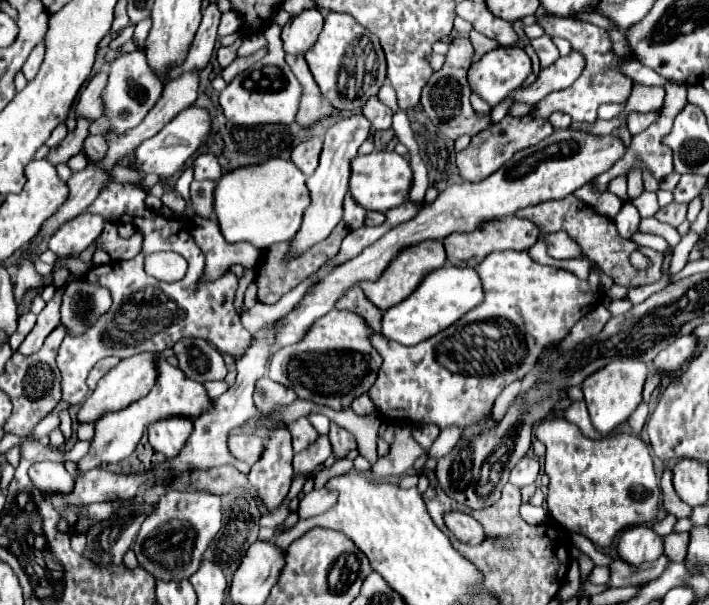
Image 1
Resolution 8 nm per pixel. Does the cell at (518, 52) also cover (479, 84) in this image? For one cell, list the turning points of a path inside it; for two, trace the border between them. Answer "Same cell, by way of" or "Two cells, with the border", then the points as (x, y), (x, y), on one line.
Same cell, by way of (501, 73), (488, 67), (483, 83)

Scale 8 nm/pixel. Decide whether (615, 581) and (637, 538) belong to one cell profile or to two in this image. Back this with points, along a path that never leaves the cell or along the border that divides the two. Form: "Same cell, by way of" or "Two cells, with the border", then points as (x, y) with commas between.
Two cells, with the border (620, 558), (622, 558), (625, 562), (634, 565), (639, 565), (645, 562), (655, 561), (656, 559), (658, 559), (658, 557), (661, 557), (664, 554)

